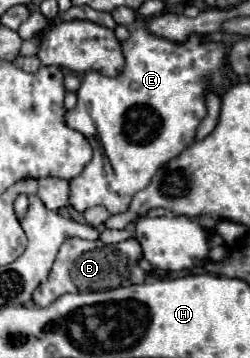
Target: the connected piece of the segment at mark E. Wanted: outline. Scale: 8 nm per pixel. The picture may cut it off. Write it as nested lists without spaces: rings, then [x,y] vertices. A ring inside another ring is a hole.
[[[137,20],[127,26],[131,38],[123,42],[125,68],[117,78],[103,74],[87,72],[83,86],[77,90],[77,106],[65,112],[65,122],[69,128],[81,132],[93,144],[93,157],[85,170],[69,182],[69,204],[77,212],[85,212],[91,206],[105,206],[111,214],[125,212],[132,197],[149,184],[153,174],[171,158],[179,156],[195,140],[197,126],[203,118],[199,116],[197,94],[205,92],[209,84],[219,88],[223,80],[221,68],[225,64],[225,48],[217,42],[201,42],[201,36],[189,36],[187,42],[169,42],[145,32],[145,20]],[[185,92],[195,92],[193,98],[187,98]]]

